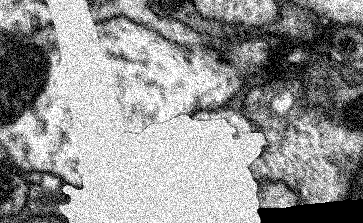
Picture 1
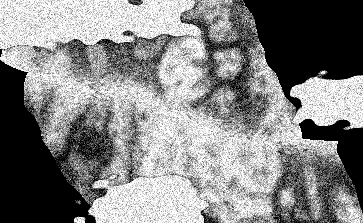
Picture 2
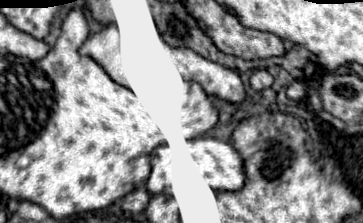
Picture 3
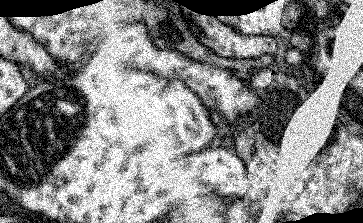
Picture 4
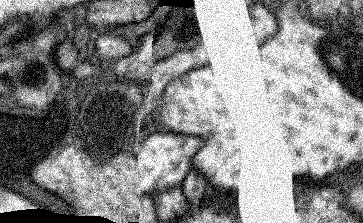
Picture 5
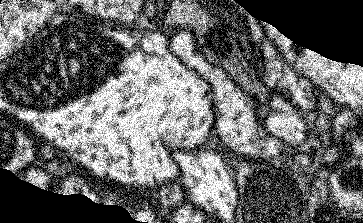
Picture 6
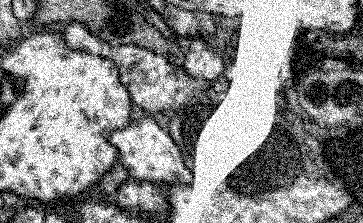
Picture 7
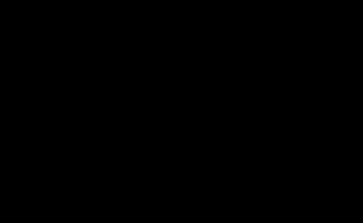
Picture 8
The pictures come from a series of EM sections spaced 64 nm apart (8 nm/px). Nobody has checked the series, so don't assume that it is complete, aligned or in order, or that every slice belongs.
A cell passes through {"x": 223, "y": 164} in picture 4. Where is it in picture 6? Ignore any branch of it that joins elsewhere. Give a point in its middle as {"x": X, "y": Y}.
{"x": 208, "y": 185}

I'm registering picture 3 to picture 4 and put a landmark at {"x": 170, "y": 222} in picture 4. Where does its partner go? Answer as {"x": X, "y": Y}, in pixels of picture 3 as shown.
{"x": 120, "y": 209}

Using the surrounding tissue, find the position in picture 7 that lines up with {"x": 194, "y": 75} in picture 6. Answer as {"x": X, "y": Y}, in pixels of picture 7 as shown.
{"x": 100, "y": 61}

